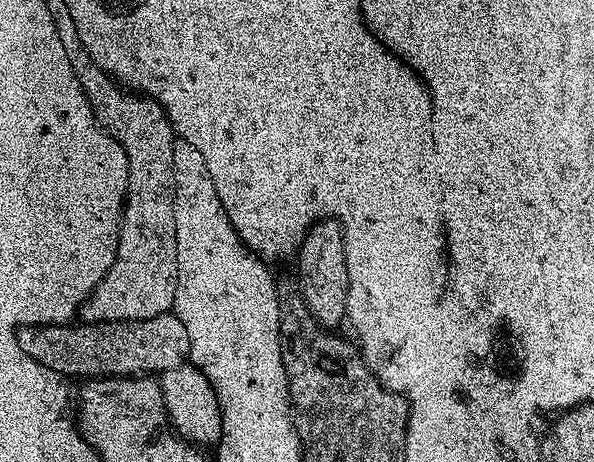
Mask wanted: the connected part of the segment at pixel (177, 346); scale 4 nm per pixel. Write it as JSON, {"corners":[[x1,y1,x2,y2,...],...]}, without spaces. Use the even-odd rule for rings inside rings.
{"corners":[[168,313,157,317,151,317,150,320,131,320,129,322,105,323,96,326,88,326,84,330,76,330,71,325,54,325,52,327,23,327,17,332,17,344,24,358,35,361,39,365,43,365,47,369,51,369,55,373,66,377,74,377,73,375,85,375,81,377,141,377,146,373,160,373,167,369,175,369,182,366,189,358,189,338,187,337,187,329,183,329,183,321,179,315]]}

